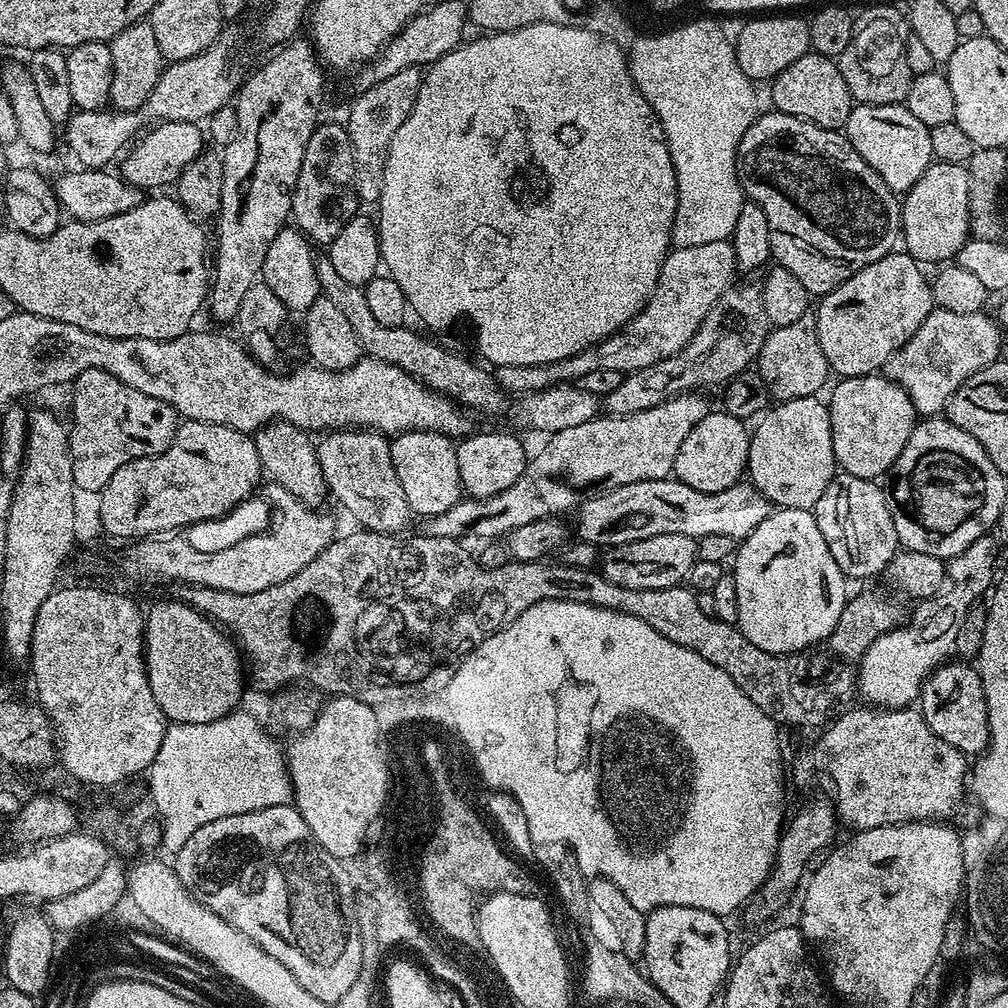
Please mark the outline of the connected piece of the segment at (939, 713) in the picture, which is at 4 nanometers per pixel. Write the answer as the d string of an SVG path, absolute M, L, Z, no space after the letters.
M945 662L932 671L920 691L918 710L923 714L926 726L930 726L938 738L950 742L950 746L959 752L976 758L988 750L988 707L982 678L973 665L972 668L968 665L971 663L952 663Z

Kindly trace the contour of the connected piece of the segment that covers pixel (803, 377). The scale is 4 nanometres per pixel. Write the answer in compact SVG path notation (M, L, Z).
M815 315L798 318L798 322L790 322L790 326L773 327L760 351L758 371L766 382L769 393L777 401L816 396L819 388L824 383L829 383L830 369L826 354L822 354L822 346L818 342Z

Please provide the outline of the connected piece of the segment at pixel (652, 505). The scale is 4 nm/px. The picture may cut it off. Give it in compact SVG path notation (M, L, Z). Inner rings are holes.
M675 478L647 480L610 488L581 500L574 512L574 532L579 539L597 546L654 538L654 534L686 534L697 538L725 536L739 542L762 526L773 510L774 505L750 482L738 482L717 492L703 492Z

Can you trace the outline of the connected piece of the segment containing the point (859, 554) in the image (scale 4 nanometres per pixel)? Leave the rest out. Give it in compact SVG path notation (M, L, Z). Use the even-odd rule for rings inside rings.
M841 471L832 477L830 486L822 490L814 515L834 562L844 572L845 577L868 580L871 576L887 573L888 563L901 547L898 534L894 530L894 518L890 514L888 496L879 488L876 480L858 478L854 474Z

